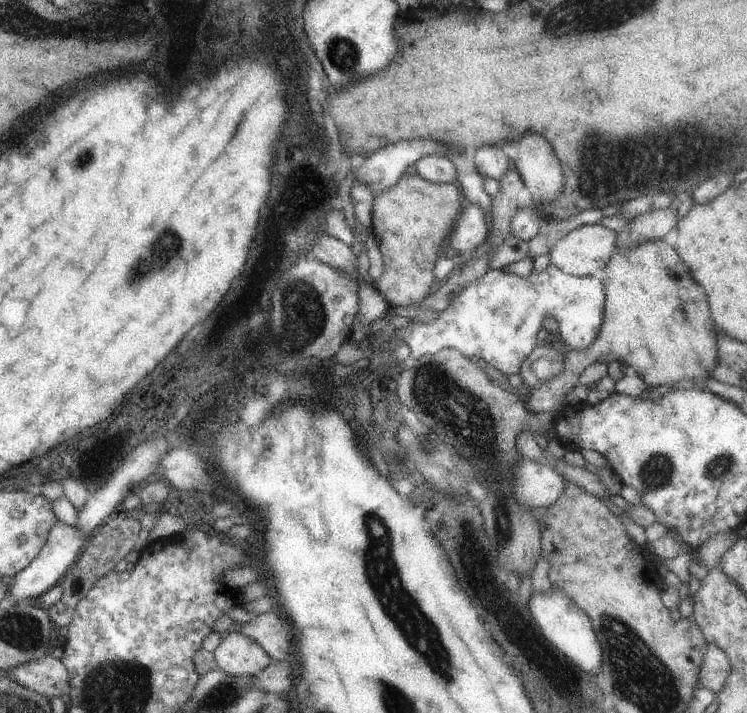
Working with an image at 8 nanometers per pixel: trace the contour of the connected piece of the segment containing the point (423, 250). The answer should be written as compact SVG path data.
M404 174L394 186L377 193L371 204L371 227L377 249L381 253L383 272L372 283L390 308L395 306L418 305L436 286L432 269L440 252L445 250L445 240L464 206L460 190L455 183L433 183L417 174Z

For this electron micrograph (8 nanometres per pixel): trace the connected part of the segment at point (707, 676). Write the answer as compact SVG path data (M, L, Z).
M708 644L700 663L697 687L707 688L716 694L723 687L729 672L730 663L724 652Z

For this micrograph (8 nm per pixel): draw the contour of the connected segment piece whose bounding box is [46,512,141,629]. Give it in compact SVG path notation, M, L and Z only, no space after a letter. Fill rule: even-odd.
M115 512L91 533L79 552L78 558L67 568L63 577L55 584L55 586L61 588L61 596L57 598L55 604L49 606L49 610L46 612L52 624L58 626L59 629L66 626L71 619L75 604L85 594L86 590L99 577L105 575L105 572L113 569L120 560L125 559L128 552L138 544L138 533L141 529L138 518L139 512L133 513L129 518Z

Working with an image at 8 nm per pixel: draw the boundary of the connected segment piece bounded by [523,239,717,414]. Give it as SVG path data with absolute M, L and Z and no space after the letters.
M662 239L647 240L632 247L617 247L616 244L602 270L605 271L605 282L602 285L604 306L597 337L585 349L571 349L566 354L562 354L562 370L538 388L530 390L529 399L523 400L529 412L555 413L559 408L563 408L564 397L574 388L581 372L595 362L605 364L611 361L621 362L622 365L629 366L630 371L635 373L647 387L668 384L706 389L704 379L709 377L708 371L714 366L716 358L714 341L717 331L702 287L693 282L688 267L680 260L674 248Z

